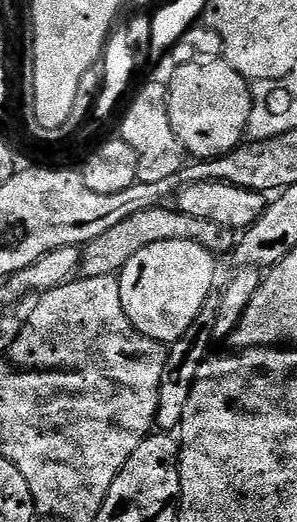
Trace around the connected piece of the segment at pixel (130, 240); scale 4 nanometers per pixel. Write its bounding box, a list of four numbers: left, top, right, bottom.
[80,207,236,277]

